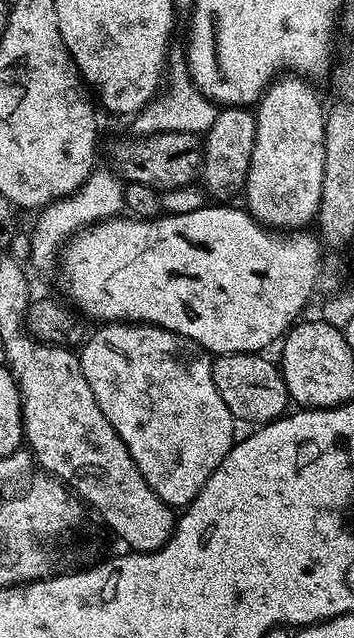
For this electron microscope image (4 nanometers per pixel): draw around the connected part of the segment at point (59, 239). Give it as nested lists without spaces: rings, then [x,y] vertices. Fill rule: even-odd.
[[[99,169],[89,175],[75,194],[57,199],[48,206],[40,208],[29,239],[32,265],[41,273],[47,273],[52,268],[54,270],[62,247],[77,232],[103,220],[116,218],[124,210],[124,186],[119,175]]]

